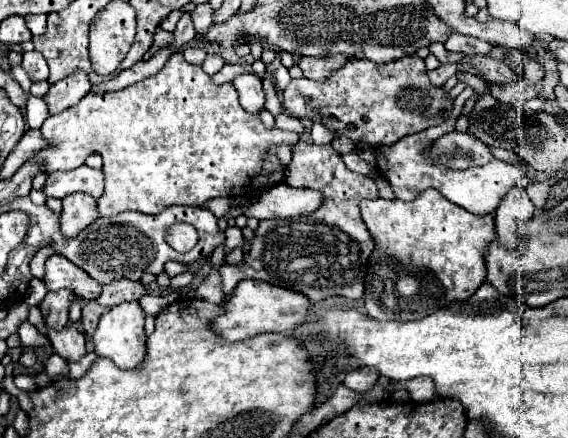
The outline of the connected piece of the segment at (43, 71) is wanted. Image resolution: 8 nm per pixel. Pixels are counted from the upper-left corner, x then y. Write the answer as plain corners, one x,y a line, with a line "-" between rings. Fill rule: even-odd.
37,50
25,52
22,57
23,70
31,78
31,82
41,82
41,80
49,78
49,66
47,66
45,58

